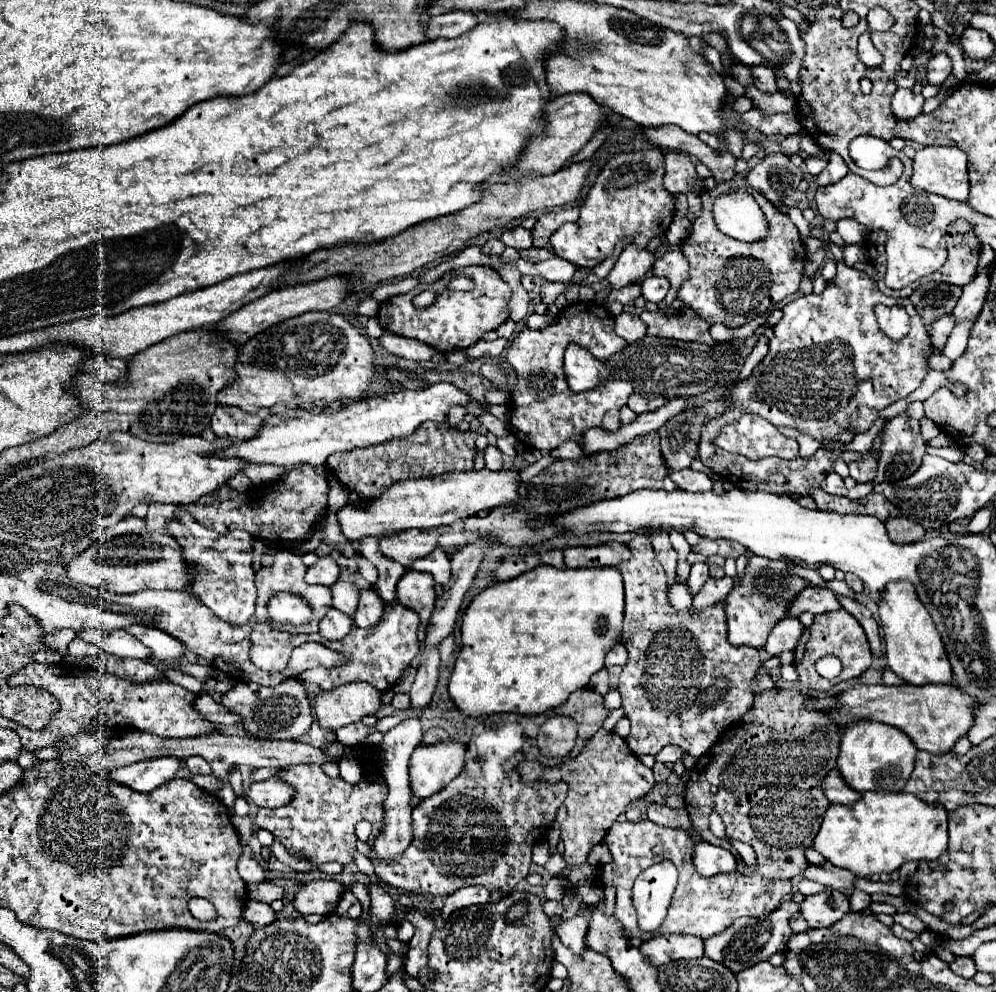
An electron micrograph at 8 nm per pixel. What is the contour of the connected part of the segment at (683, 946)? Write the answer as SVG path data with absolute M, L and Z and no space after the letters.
M660 935L650 941L644 941L638 949L650 961L650 965L658 967L668 961L702 957L704 939L694 935Z

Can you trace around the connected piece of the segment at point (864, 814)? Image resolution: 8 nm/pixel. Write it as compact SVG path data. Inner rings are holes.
M862 793L852 805L830 805L814 839L814 849L830 863L868 879L892 873L906 861L938 859L946 847L948 811L940 803L928 805L910 793Z

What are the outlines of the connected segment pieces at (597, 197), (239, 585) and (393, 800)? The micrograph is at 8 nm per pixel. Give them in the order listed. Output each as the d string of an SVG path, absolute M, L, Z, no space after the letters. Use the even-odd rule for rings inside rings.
M656 147L614 155L588 191L580 207L580 219L574 225L562 225L550 237L554 253L574 263L576 267L590 269L596 263L608 259L624 237L630 243L646 247L650 237L660 235L672 223L674 201L672 195L664 189L662 179L664 155Z
M184 511L174 515L167 526L167 533L178 539L178 543L184 547L184 559L188 559L188 563L192 563L196 569L196 577L190 585L190 591L200 599L212 597L202 599L202 603L206 603L206 607L210 607L226 623L230 625L248 623L254 615L254 601L256 601L254 571L252 571L252 559L254 559L252 535L240 529L234 529L228 535L220 535L216 531L202 527L191 514Z
M410 717L410 719L402 721L400 725L396 725L394 729L390 729L384 735L384 741L380 745L382 773L384 773L384 779L388 783L388 787L390 787L390 793L386 797L386 803L384 803L384 807L386 807L386 813L384 813L386 825L384 825L384 831L378 833L376 843L374 843L374 853L378 855L380 861L390 861L390 859L402 855L404 849L412 843L412 819L410 819L412 791L410 791L410 779L408 779L408 761L410 761L410 755L412 755L416 743L422 741L422 735L424 735L424 731L420 727L420 719Z

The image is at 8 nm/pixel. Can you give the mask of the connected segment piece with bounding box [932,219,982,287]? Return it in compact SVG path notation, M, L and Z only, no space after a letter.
M964 219L954 221L946 231L946 249L948 259L946 263L932 275L932 281L944 281L952 285L966 285L974 279L978 255L980 255L980 241L976 239L972 227Z

